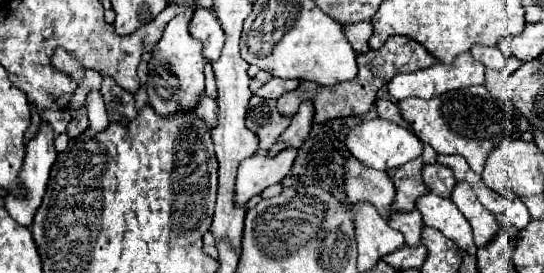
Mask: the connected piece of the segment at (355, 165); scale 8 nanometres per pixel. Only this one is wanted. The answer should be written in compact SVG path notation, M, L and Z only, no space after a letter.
M354 157L344 163L344 193L350 203L368 201L372 203L384 219L390 219L390 205L394 201L394 185L386 171L376 171Z

